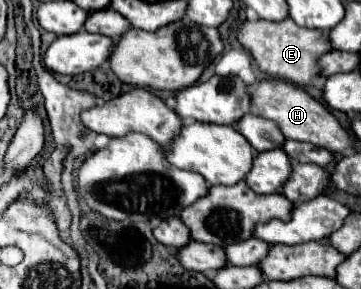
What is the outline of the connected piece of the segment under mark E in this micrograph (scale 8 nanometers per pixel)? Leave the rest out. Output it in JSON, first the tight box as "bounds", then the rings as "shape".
{"bounds":[237,17,331,85],"shape":[[[289,17],[283,21],[245,21],[237,29],[237,41],[243,49],[247,49],[259,69],[271,77],[295,83],[295,85],[309,85],[311,79],[319,73],[315,67],[315,57],[319,53],[327,53],[331,47],[327,45],[327,35],[319,29],[307,29],[295,25]]]}

